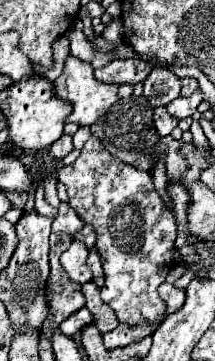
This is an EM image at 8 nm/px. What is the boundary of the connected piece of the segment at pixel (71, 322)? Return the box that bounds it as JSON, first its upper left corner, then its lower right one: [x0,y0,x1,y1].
[60,306,92,336]

